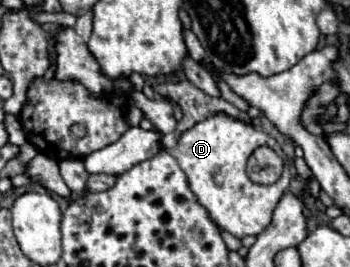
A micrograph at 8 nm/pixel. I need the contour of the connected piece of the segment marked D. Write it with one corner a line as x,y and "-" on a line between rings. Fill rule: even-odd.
219,113
219,115
211,115
207,117
205,121
199,121
197,125
193,125
191,129
187,129
185,133
181,133
179,141
177,141
177,147
171,149
171,155
177,157
179,161
179,167
183,169
183,173
187,175
187,181
189,181
189,189
193,191
193,195
197,197
199,205
203,205
209,213
209,217
219,225
223,227
225,231
229,231
231,235
235,235
237,239
243,239
245,235
259,235
271,221
271,213
273,209
277,207
279,199
283,197
283,193
289,189
289,181
291,181
291,173
289,171
283,171
283,175
273,183
273,185
259,185
259,183
253,183
249,177
247,177
247,171
245,171
245,165
247,165
247,159
249,155
261,147
261,145
267,145
269,141
269,135
257,127
253,127
251,123
245,123
245,121
237,121
237,119
231,119
229,115
225,113

